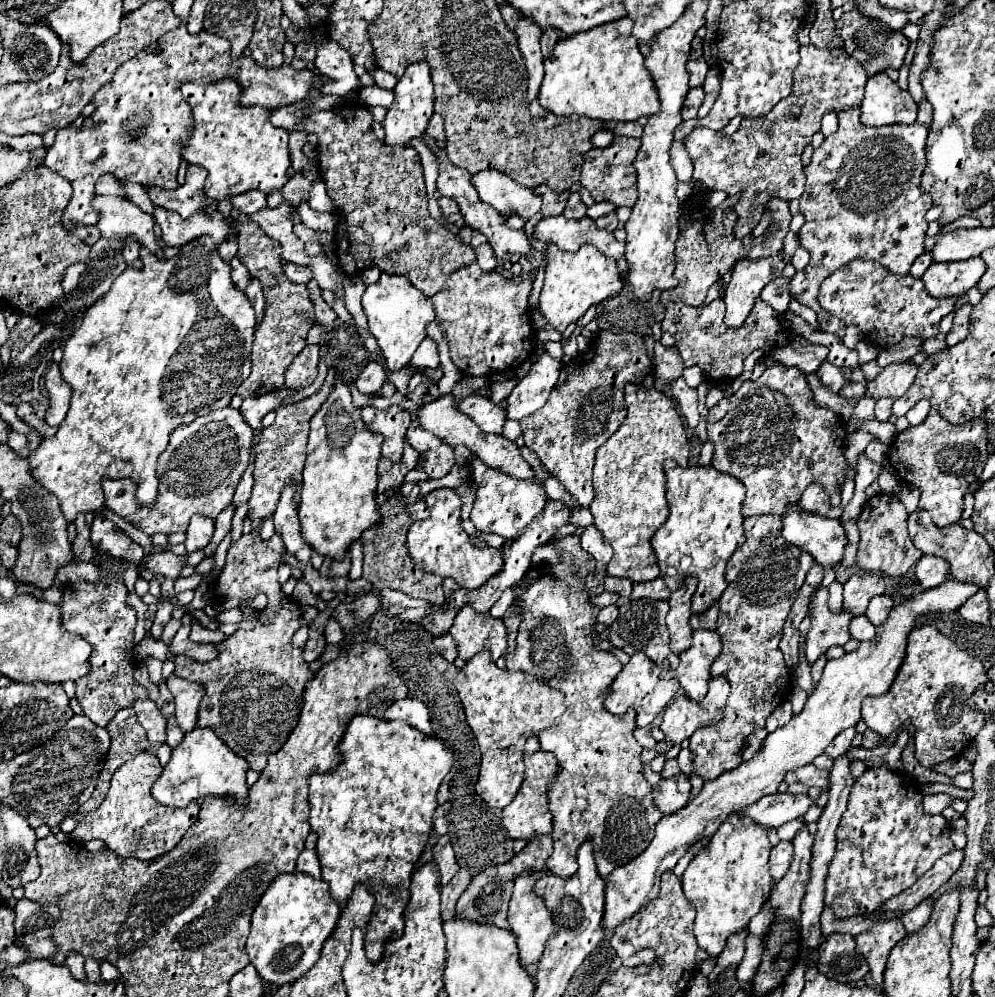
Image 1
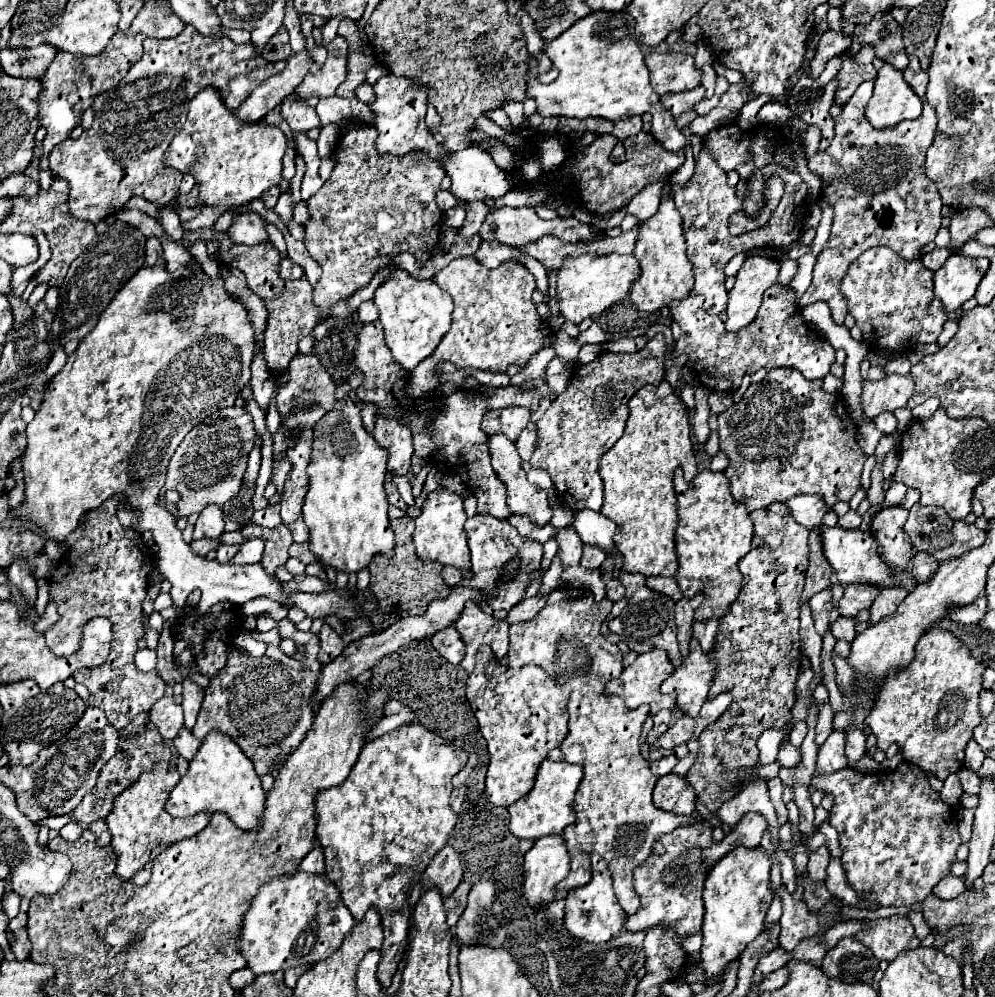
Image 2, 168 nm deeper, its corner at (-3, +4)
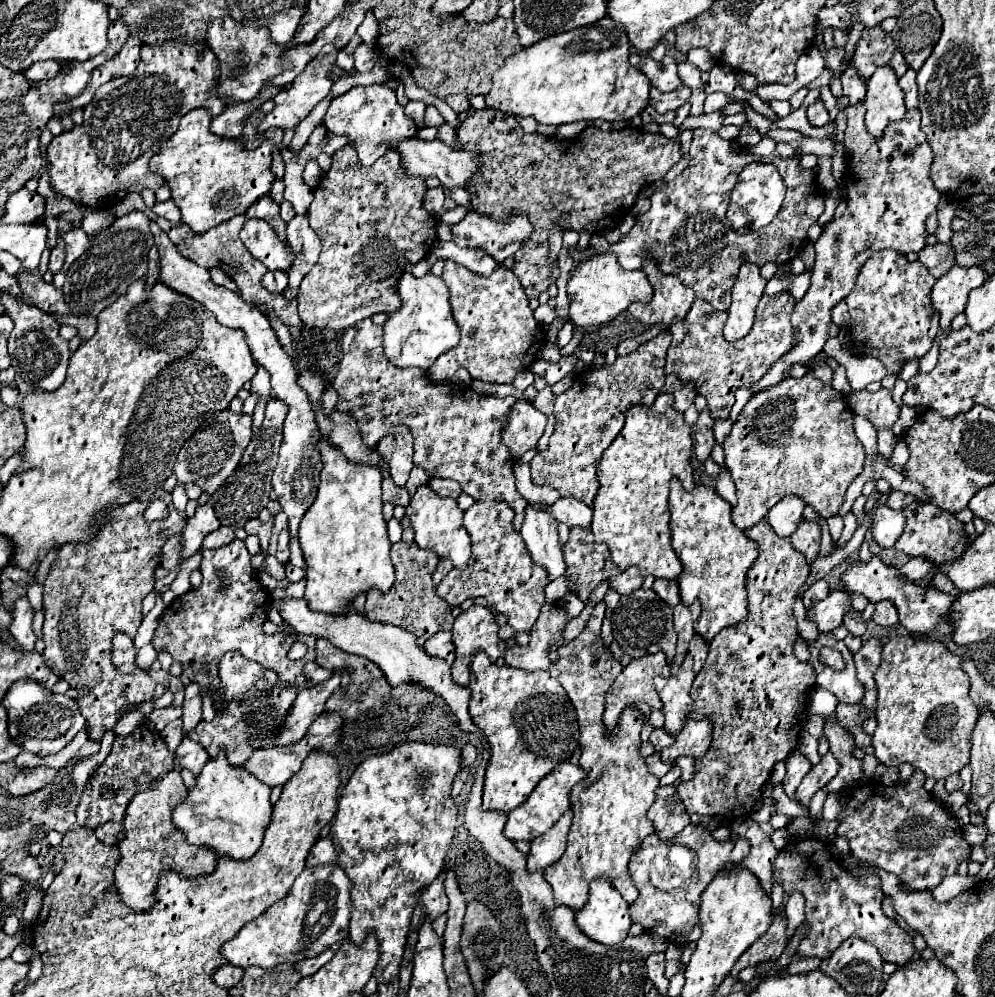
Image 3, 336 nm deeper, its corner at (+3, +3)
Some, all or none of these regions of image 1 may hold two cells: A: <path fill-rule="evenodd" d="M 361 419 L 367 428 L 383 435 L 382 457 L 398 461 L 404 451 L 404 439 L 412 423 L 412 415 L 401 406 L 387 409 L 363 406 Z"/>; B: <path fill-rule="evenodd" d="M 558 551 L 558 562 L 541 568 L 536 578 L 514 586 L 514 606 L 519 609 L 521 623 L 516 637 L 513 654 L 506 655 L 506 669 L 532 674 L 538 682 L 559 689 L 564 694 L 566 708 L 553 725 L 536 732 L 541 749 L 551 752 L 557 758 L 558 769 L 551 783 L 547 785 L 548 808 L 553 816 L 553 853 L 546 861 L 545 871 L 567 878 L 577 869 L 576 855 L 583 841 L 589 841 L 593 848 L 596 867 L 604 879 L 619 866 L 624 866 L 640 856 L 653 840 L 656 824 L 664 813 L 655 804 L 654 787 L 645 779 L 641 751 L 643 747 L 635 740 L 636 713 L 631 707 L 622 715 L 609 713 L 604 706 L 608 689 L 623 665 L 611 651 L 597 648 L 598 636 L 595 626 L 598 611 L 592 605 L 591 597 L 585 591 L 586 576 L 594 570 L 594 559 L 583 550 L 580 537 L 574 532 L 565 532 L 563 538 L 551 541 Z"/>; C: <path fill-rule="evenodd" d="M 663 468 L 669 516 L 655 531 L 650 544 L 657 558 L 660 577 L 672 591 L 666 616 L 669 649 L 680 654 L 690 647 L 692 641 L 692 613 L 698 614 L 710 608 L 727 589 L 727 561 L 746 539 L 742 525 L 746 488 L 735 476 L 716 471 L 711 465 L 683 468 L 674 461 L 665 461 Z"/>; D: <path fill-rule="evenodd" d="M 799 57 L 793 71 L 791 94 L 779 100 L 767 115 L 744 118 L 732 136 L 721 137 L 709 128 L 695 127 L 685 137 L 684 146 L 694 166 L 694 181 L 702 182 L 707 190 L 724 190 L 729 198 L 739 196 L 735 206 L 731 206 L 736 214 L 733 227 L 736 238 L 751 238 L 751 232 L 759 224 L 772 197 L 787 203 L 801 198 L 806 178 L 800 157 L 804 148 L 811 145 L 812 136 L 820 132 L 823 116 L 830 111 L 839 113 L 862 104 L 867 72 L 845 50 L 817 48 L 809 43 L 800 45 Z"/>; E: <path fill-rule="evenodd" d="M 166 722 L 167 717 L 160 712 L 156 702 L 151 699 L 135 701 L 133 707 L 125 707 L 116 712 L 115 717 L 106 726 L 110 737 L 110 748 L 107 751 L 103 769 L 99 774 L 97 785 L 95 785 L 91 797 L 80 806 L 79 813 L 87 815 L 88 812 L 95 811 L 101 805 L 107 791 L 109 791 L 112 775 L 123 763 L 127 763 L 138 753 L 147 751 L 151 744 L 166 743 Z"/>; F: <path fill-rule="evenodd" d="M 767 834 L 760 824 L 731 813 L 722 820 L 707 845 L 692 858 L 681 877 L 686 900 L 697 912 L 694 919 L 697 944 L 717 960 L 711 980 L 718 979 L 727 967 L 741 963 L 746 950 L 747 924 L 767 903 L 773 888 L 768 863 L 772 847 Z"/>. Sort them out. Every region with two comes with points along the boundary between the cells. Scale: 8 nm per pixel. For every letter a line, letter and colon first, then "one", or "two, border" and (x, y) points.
A: one
B: one
C: two, border (672, 591), (688, 575), (697, 581), (691, 597), (692, 612)
D: one
E: two, border (133, 707), (138, 723), (143, 728), (145, 738), (150, 744)
F: two, border (745, 931), (739, 930), (732, 934), (725, 941), (725, 945), (717, 957)

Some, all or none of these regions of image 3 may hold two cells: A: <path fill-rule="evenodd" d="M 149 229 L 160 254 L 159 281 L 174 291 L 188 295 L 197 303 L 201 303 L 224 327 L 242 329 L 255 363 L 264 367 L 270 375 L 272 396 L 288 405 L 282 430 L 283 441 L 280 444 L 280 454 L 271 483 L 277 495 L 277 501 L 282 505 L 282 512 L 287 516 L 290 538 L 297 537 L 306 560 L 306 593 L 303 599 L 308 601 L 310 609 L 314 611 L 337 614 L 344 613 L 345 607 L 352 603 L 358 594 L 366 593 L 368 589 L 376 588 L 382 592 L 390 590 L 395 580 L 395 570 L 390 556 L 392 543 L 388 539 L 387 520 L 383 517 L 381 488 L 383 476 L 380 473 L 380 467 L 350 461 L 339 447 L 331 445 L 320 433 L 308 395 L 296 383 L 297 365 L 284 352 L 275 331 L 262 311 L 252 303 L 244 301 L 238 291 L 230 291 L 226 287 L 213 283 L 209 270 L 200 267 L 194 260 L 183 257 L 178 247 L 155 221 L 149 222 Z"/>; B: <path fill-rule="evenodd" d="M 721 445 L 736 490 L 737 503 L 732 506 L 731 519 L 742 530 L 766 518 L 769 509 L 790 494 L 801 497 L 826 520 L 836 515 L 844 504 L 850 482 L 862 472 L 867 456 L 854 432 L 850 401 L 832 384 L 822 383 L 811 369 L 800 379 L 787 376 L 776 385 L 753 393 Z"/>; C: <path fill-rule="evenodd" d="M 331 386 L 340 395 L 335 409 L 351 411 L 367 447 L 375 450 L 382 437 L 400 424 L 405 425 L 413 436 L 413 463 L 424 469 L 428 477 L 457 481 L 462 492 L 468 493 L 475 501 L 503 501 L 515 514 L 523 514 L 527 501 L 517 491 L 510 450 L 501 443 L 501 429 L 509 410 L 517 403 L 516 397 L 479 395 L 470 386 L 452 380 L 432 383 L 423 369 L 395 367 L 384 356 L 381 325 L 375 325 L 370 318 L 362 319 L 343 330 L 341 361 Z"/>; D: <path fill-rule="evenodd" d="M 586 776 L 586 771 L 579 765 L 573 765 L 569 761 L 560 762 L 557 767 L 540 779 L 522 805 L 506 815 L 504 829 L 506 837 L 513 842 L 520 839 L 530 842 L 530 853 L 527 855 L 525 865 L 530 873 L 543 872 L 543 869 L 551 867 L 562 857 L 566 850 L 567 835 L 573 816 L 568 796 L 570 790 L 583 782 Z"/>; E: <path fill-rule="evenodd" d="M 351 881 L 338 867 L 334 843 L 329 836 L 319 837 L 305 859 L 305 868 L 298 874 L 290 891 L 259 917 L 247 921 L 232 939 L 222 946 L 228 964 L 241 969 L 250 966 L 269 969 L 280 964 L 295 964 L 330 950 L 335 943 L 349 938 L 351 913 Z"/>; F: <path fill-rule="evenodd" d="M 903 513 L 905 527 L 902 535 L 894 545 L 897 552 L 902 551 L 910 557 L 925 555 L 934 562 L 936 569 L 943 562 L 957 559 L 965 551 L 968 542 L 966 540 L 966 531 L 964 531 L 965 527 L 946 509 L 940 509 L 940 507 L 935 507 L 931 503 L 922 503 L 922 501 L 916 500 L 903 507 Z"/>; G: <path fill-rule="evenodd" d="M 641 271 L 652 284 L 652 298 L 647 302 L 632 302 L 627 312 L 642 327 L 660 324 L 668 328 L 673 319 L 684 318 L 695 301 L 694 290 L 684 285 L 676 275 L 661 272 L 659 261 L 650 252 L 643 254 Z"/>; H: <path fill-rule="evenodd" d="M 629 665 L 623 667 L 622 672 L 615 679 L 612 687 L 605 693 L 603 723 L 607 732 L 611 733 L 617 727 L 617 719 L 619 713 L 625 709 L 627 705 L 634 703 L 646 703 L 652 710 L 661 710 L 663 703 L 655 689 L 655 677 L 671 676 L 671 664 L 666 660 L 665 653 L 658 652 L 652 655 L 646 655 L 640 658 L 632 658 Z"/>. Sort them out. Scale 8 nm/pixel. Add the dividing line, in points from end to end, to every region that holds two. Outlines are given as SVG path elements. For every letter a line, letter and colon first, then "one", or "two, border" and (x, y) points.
A: two, border (322, 435), (315, 444), (321, 466), (319, 482), (314, 499), (299, 520), (297, 536)
B: one
C: one
D: two, border (569, 807), (546, 832), (543, 832), (530, 842)
E: two, border (336, 864), (320, 863), (305, 866)
F: one
G: one
H: one

